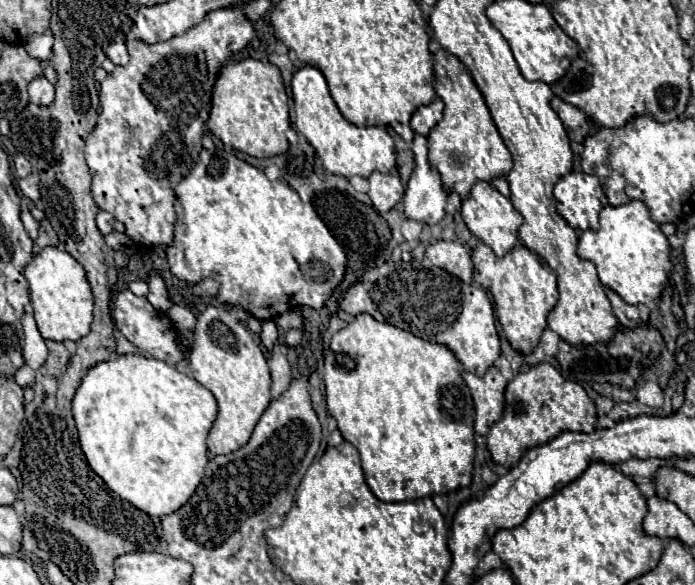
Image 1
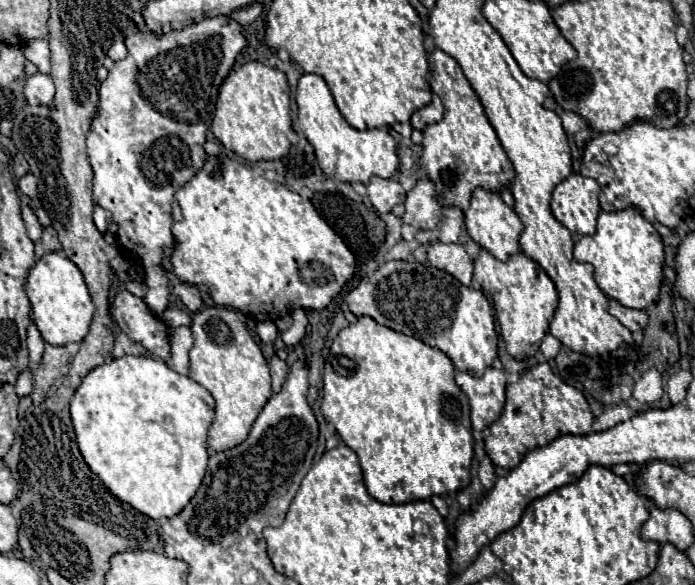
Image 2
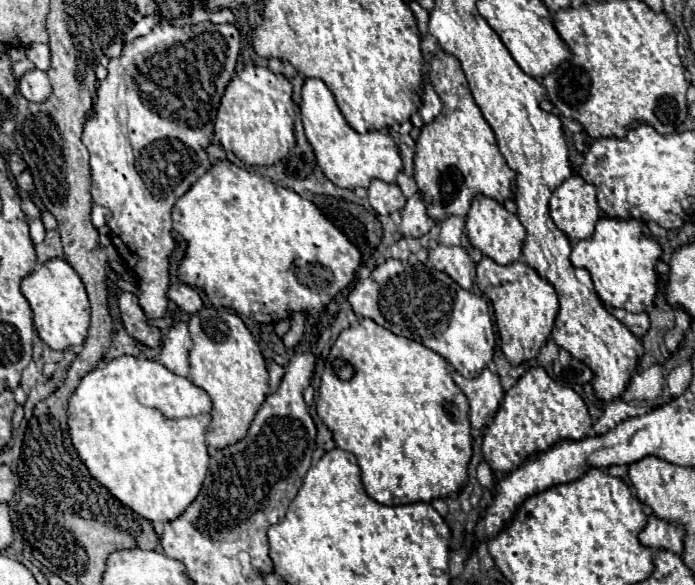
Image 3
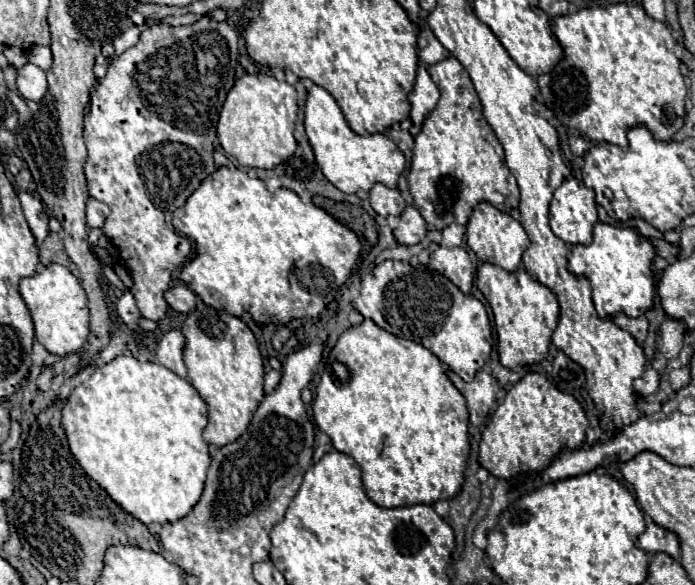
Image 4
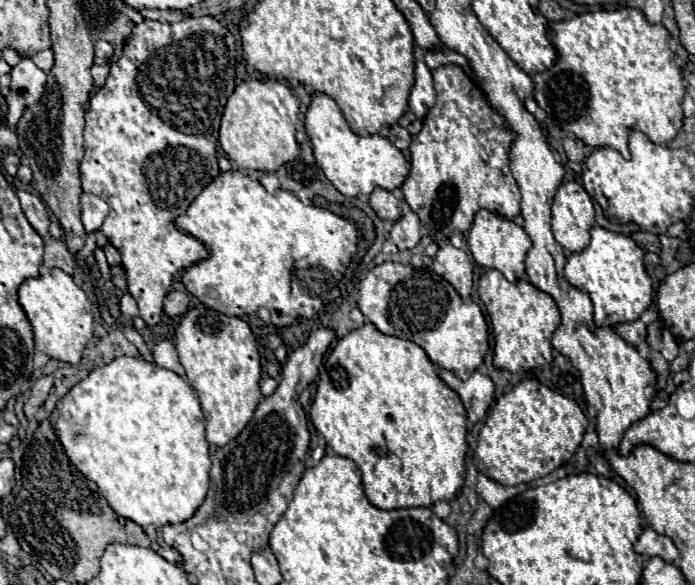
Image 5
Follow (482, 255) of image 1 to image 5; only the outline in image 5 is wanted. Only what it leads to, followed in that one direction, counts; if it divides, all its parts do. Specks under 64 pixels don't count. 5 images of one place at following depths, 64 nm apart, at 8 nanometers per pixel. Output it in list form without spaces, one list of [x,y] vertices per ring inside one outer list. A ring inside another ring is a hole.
[[[486,270],[482,274],[478,294],[492,322],[494,368],[508,372],[534,372],[552,366],[552,336],[560,326],[560,312],[548,294],[522,280],[512,284],[498,270]]]

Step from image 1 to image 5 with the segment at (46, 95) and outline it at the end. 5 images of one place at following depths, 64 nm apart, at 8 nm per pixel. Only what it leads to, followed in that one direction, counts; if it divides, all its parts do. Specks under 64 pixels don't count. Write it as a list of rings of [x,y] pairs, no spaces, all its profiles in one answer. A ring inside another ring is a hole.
[[[22,58],[12,68],[10,76],[12,76],[12,84],[10,84],[10,94],[6,96],[6,104],[12,98],[22,98],[26,102],[26,108],[38,102],[38,98],[44,92],[46,74],[30,58]]]

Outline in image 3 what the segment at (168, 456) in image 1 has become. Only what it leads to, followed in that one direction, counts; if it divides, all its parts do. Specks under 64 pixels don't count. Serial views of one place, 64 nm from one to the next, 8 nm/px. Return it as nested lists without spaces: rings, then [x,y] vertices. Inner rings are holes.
[[[120,356],[80,380],[68,404],[68,428],[80,460],[112,496],[148,522],[168,522],[182,516],[200,494],[208,470],[204,432],[210,424],[210,410],[210,396],[190,380],[172,374],[156,360]]]

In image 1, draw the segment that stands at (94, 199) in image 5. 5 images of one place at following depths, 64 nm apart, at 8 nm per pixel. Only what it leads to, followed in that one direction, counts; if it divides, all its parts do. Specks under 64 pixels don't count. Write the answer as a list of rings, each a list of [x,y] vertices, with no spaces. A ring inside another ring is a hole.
[[[100,210],[98,216],[96,216],[96,224],[98,224],[98,230],[102,234],[110,234],[112,232],[112,224],[114,224],[114,216],[104,212],[104,210]]]

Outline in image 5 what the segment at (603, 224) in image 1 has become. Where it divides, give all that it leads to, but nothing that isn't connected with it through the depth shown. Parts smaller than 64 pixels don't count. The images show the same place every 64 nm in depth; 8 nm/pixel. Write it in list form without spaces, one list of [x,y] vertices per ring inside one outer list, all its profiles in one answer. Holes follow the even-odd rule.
[[[594,226],[592,240],[584,252],[570,254],[564,266],[564,276],[570,286],[588,294],[594,304],[594,324],[598,328],[612,328],[624,322],[636,322],[640,314],[652,304],[652,280],[644,268],[644,250],[628,236]]]

